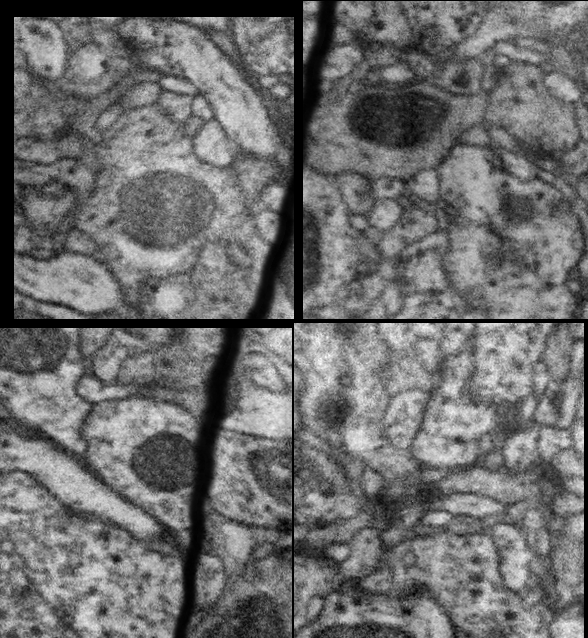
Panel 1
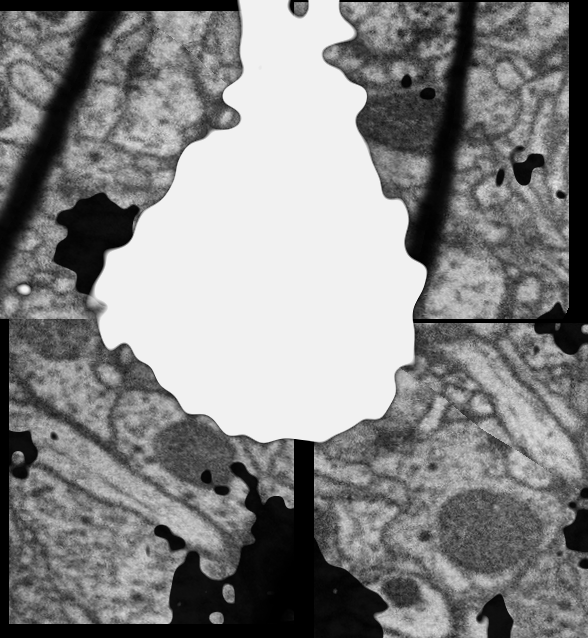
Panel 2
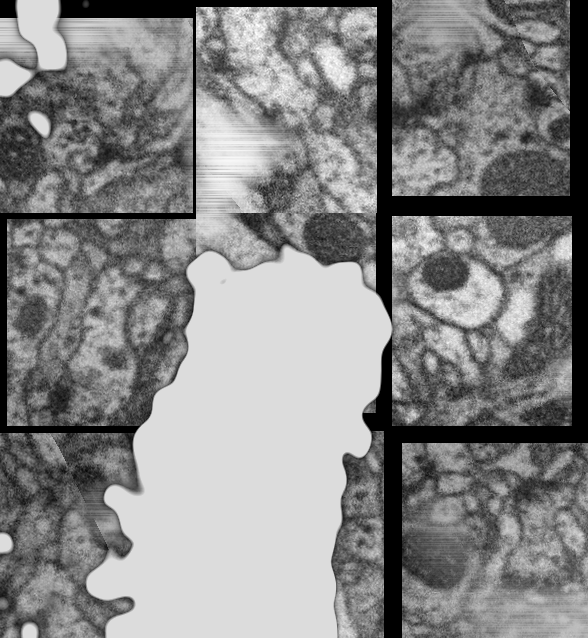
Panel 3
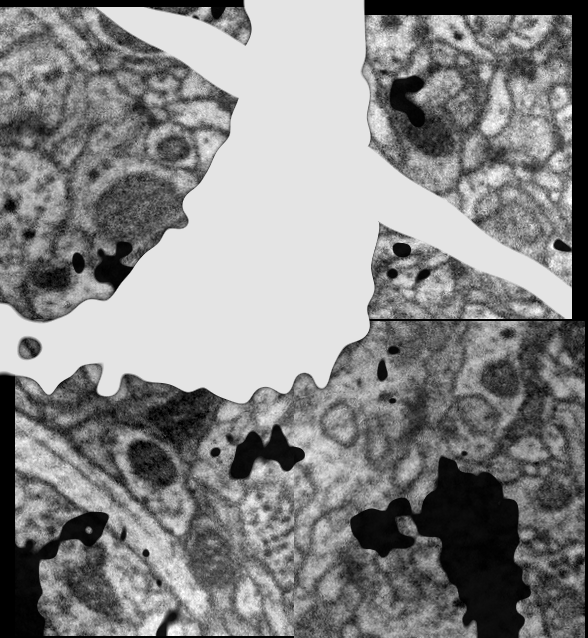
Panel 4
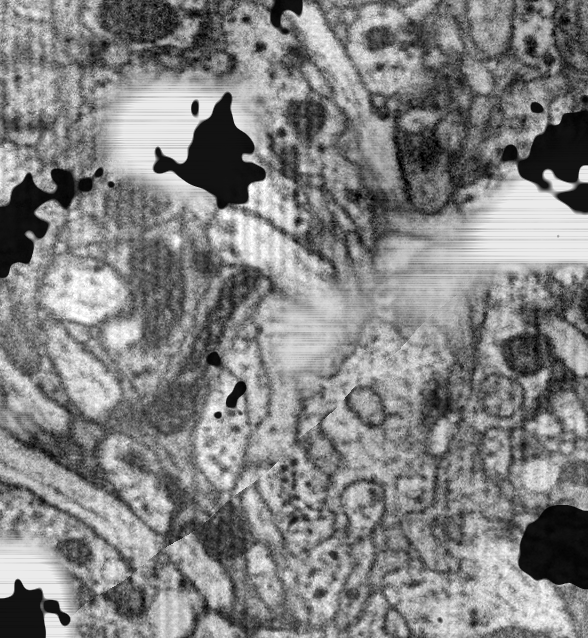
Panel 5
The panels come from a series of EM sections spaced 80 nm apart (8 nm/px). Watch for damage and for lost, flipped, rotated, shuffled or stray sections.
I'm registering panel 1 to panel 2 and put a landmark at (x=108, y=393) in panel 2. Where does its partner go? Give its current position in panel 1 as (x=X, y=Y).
(x=88, y=404)

